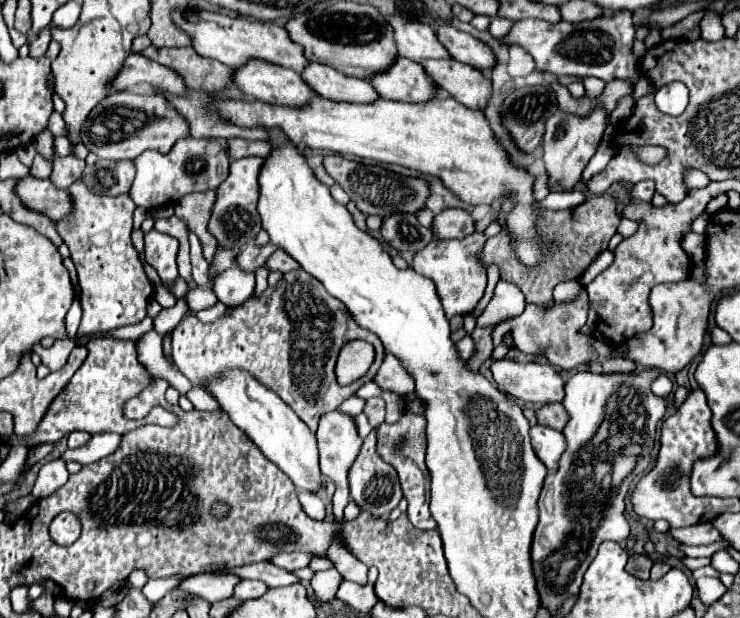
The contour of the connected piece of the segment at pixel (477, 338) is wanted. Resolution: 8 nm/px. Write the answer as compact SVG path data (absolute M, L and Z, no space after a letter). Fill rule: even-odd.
M477 327L477 329L473 331L473 335L471 335L471 337L473 337L473 341L475 341L475 349L479 349L479 353L475 353L475 357L467 361L469 369L479 371L481 363L485 363L485 361L487 361L487 357L489 357L489 353L493 351L491 331L493 331L493 327L489 327L489 329L479 329L479 327Z

